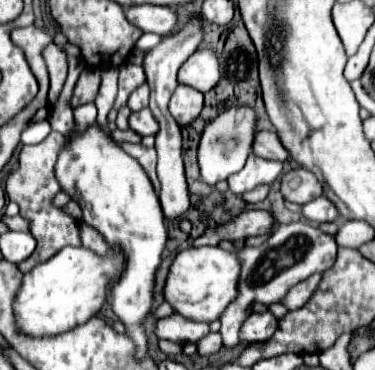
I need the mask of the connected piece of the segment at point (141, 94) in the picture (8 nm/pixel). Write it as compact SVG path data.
M142 84L140 88L136 88L136 90L130 94L130 98L128 98L128 108L130 108L132 112L138 112L138 110L146 108L146 106L148 106L148 96L150 96L150 88L148 88L146 84Z

